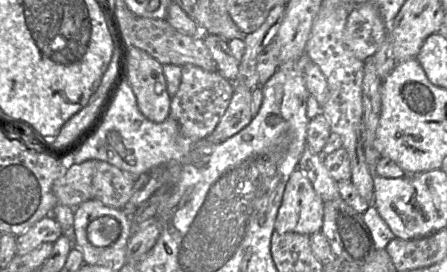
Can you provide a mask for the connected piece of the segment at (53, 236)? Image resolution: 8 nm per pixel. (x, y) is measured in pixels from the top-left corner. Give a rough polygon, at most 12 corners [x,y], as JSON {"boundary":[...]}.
{"boundary":[[52,214],[16,237],[16,254],[54,243],[62,228]]}

